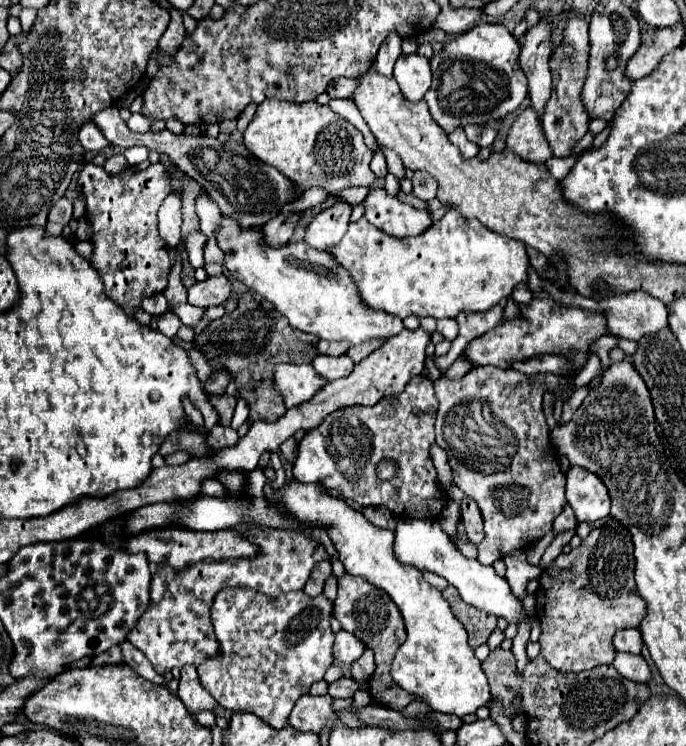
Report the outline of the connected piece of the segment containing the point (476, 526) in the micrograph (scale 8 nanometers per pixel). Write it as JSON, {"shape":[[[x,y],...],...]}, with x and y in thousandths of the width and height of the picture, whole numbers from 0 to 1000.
{"shape":[[[687,668],[675,670],[675,676],[672,676],[672,694],[678,700],[684,724],[690,729],[701,729],[704,718],[707,718],[707,713],[704,713],[704,692],[698,686],[698,678]]]}

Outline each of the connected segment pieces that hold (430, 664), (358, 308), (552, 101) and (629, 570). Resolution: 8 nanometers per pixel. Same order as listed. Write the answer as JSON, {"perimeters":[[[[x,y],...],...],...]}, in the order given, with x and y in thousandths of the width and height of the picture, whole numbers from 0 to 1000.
{"perimeters":[[[[433,643],[415,646],[410,654],[395,654],[389,649],[389,665],[395,665],[395,670],[413,670],[418,684],[445,702],[483,702],[483,708],[474,713],[491,735],[506,767],[515,772],[529,772],[544,786],[561,791],[579,810],[590,831],[593,858],[579,871],[570,906],[587,925],[614,936],[628,952],[666,960],[690,957],[716,938],[710,906],[704,903],[692,874],[681,863],[675,836],[660,826],[643,794],[622,783],[608,761],[579,756],[570,735],[570,710],[544,705],[503,670],[483,665],[471,649],[436,649]]],[[[325,292],[316,324],[328,338],[328,359],[360,386],[369,386],[386,402],[398,405],[421,434],[439,445],[468,456],[520,464],[535,453],[567,456],[587,442],[587,429],[582,429],[582,424],[535,413],[535,408],[523,402],[517,375],[512,375],[506,359],[480,343],[480,338],[462,338],[442,322],[407,332],[389,330],[378,306],[351,308],[345,298],[334,292]]],[[[835,21],[829,32],[824,35],[824,48],[818,62],[803,75],[803,99],[806,99],[806,123],[794,142],[794,153],[789,158],[789,169],[794,177],[794,185],[803,196],[803,204],[809,212],[827,212],[832,209],[841,190],[850,185],[859,169],[859,155],[850,147],[847,139],[847,115],[856,97],[856,75],[859,75],[859,51],[856,51],[856,27],[847,21]]],[[[888,697],[882,705],[876,708],[867,708],[859,713],[859,718],[841,732],[835,735],[829,743],[815,743],[786,772],[786,788],[780,794],[780,823],[786,828],[786,836],[789,836],[789,855],[786,855],[786,863],[789,863],[789,879],[815,901],[850,901],[850,898],[862,898],[867,893],[876,893],[876,890],[891,890],[894,882],[897,882],[897,869],[894,869],[894,850],[905,842],[931,842],[937,826],[940,826],[940,812],[943,807],[931,799],[929,788],[926,788],[926,745],[923,745],[923,724],[920,724],[920,716],[908,708],[908,702],[902,702],[899,697]]]]}

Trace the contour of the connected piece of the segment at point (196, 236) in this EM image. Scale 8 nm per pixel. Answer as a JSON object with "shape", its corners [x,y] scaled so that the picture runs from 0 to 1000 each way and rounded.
{"shape":[[[292,308],[277,314],[271,322],[270,331],[274,338],[276,351],[283,362],[299,355],[296,332],[300,322],[300,318],[293,312]]]}

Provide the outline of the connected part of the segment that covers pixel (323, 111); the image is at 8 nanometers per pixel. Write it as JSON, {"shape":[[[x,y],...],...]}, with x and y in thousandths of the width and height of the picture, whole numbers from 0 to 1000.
{"shape":[[[386,134],[378,139],[354,185],[366,206],[378,209],[378,214],[398,225],[407,225],[407,231],[430,247],[433,265],[459,249],[471,252],[477,263],[488,263],[500,252],[541,249],[547,241],[547,233],[538,225],[544,204],[532,196],[529,180],[480,142],[462,137],[418,139],[410,134]]]}

